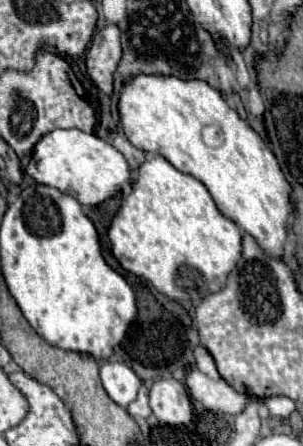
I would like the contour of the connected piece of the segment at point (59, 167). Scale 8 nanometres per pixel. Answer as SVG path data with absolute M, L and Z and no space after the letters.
M56 129L44 135L34 147L34 155L30 159L26 173L42 185L72 195L84 207L100 205L106 199L122 193L124 187L132 183L130 167L120 151L116 151L110 143L102 141L96 135L88 135L76 129Z

